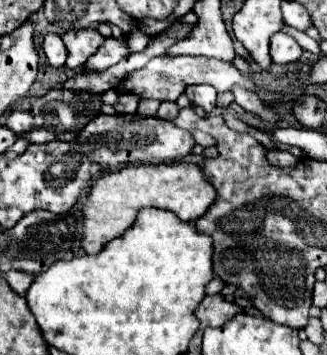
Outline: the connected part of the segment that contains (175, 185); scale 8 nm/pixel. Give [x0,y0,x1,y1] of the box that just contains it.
[82,163,216,255]

